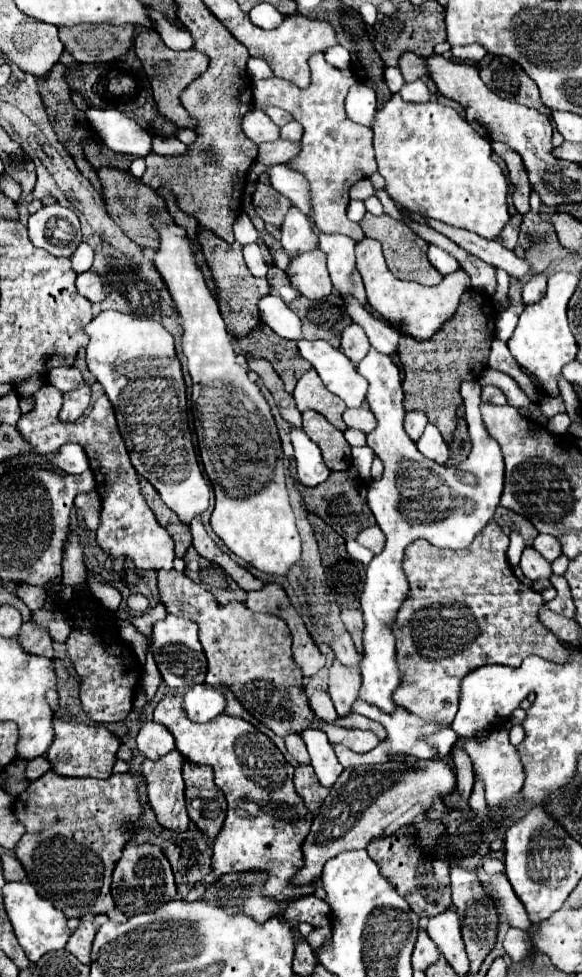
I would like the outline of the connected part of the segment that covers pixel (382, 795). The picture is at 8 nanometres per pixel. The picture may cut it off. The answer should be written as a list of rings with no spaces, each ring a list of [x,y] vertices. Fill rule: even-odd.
[[[415,759],[387,761],[381,765],[361,765],[345,769],[335,785],[329,789],[327,799],[315,813],[309,835],[305,837],[301,851],[305,857],[303,867],[293,875],[291,885],[303,887],[313,885],[323,871],[327,859],[341,851],[365,849],[373,839],[393,835],[405,825],[427,817],[431,805],[441,803],[455,791],[457,775],[455,769],[439,759]]]

